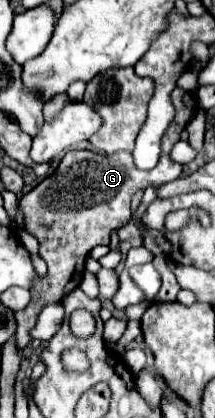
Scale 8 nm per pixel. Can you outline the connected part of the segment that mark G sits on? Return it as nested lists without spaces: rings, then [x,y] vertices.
[[[174,89],[172,105],[176,109],[176,115],[172,125],[164,131],[164,137],[160,141],[160,161],[154,169],[138,171],[130,151],[102,155],[90,149],[70,149],[56,167],[56,171],[20,199],[18,209],[24,215],[24,229],[38,239],[38,255],[48,265],[46,275],[34,279],[34,285],[30,289],[32,301],[28,303],[28,309],[16,311],[16,343],[20,349],[24,349],[32,341],[30,329],[34,327],[40,309],[48,303],[64,299],[78,287],[84,273],[84,261],[90,249],[96,245],[108,246],[110,233],[130,221],[132,195],[138,189],[160,187],[180,177],[182,165],[170,161],[170,151],[174,143],[180,139],[180,133],[186,127],[186,123],[196,113],[198,101],[192,93],[184,89]]]

